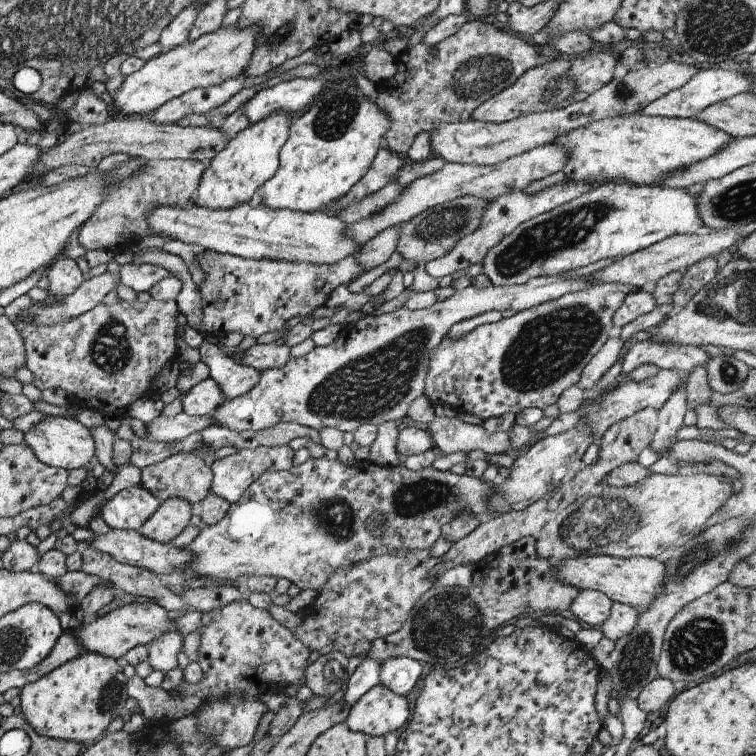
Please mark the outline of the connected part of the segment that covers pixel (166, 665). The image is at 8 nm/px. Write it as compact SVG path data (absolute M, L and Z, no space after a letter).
M168 631L149 642L147 660L154 671L166 673L177 668L177 656L182 650L182 635L176 631Z

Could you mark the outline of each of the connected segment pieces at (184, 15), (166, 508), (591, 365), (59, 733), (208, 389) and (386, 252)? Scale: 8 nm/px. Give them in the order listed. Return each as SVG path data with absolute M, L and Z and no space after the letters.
M201 4L188 5L174 17L174 20L162 31L159 43L164 47L163 50L170 50L178 45L183 45L188 41L190 31L199 13Z
M170 497L140 527L140 534L159 543L168 543L190 524L192 505L183 498Z
M619 337L609 338L584 367L580 380L576 384L578 388L591 393L596 384L600 382L600 378L614 366L623 346Z
M86 652L69 660L66 664L51 670L33 683L21 688L20 706L25 719L38 734L55 739L76 741L80 744L94 744L103 736L108 724L117 716L122 716L131 705L127 693L127 679L123 671L123 662L98 653Z
M207 377L194 385L182 399L183 412L190 416L211 416L222 403L226 402L220 385Z
M390 227L361 246L356 256L362 271L384 264L392 256L399 239L400 227Z

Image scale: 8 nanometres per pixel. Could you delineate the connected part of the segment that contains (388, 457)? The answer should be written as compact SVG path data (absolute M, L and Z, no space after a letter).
M386 421L379 424L376 440L371 444L368 461L377 465L397 467L400 464L400 454L396 448L398 435L396 421Z

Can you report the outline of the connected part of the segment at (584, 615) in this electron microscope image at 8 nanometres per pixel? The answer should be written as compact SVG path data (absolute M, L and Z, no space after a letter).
M582 589L572 601L568 615L577 619L583 626L599 627L608 618L613 600L603 592Z

